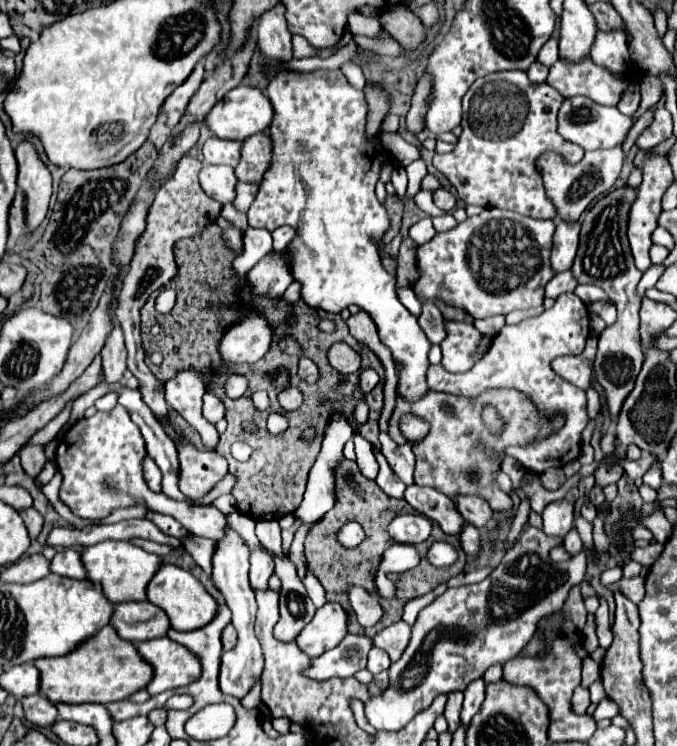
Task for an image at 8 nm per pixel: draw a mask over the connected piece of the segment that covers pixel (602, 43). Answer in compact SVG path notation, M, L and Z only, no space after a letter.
M598 31L592 45L592 59L596 59L598 65L614 71L616 77L622 77L622 73L630 71L632 65L628 57L626 35L622 31Z

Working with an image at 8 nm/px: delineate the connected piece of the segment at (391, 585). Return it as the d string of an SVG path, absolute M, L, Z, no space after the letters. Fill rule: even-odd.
M378 573L378 575L376 575L376 591L378 591L380 597L390 599L390 597L396 595L396 583L390 581L384 573Z

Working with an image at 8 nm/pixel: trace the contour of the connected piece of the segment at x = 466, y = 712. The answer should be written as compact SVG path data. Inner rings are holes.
M476 679L464 691L464 709L462 709L462 715L460 715L464 729L468 729L472 717L474 717L474 713L478 713L478 707L482 705L482 701L484 701L484 681Z

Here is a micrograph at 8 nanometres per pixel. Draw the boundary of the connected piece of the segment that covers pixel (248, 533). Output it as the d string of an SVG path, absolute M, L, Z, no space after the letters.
M232 513L232 519L228 519L232 525L234 525L234 529L246 539L246 543L248 543L248 547L250 549L254 549L256 547L256 543L258 543L258 539L256 539L256 533L254 533L254 523L250 521L250 517L246 517L246 515L240 515L240 513Z

